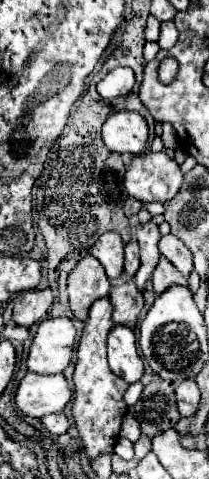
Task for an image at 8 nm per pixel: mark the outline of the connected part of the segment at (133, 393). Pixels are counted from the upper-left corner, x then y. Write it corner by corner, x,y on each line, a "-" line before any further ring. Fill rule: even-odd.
142,382
130,384
130,386
128,386
128,392
124,394
124,400
126,400
126,404
128,404
128,406
134,406
134,404
140,400
140,394
142,394
142,390
144,390

